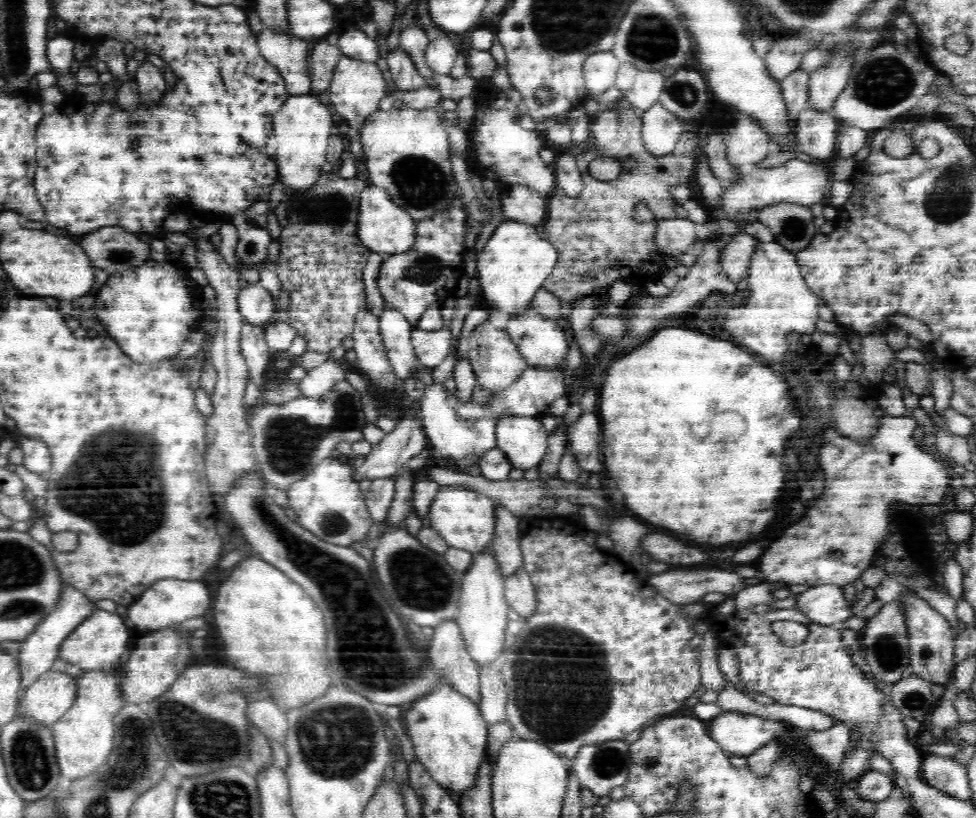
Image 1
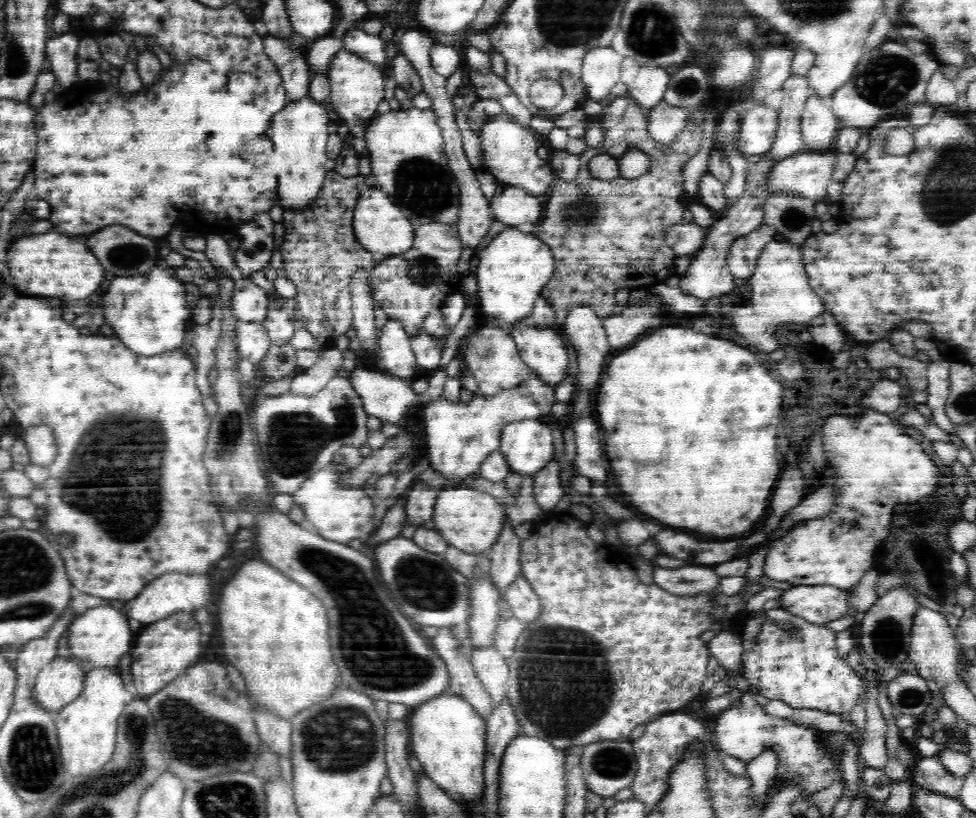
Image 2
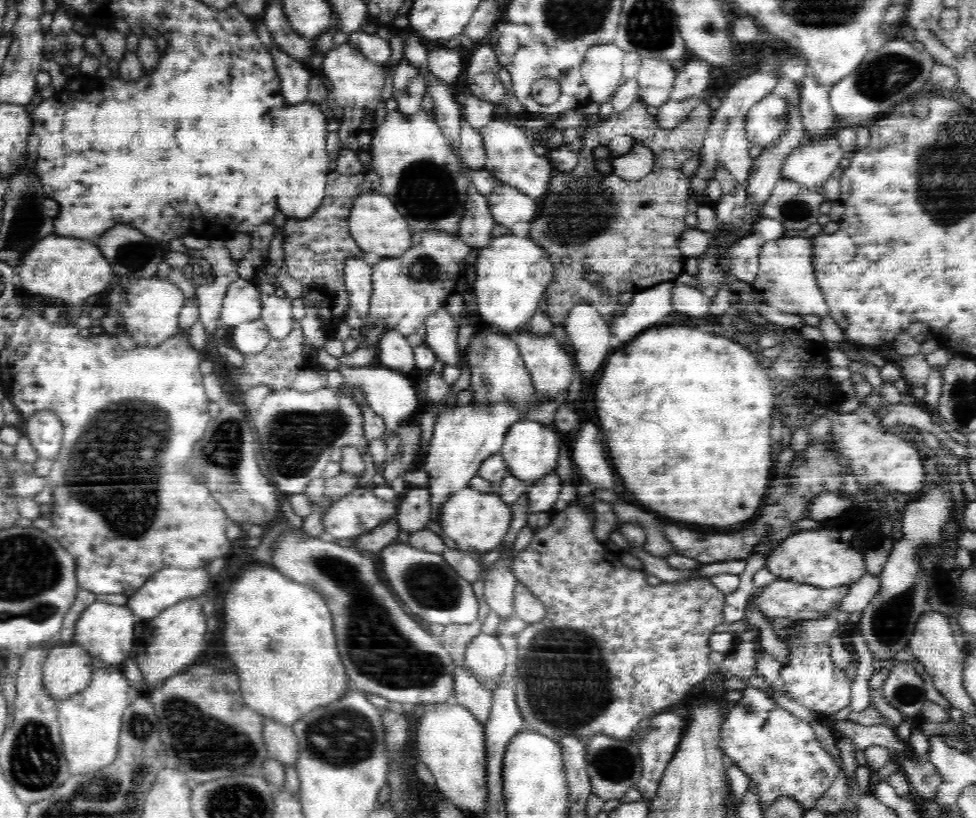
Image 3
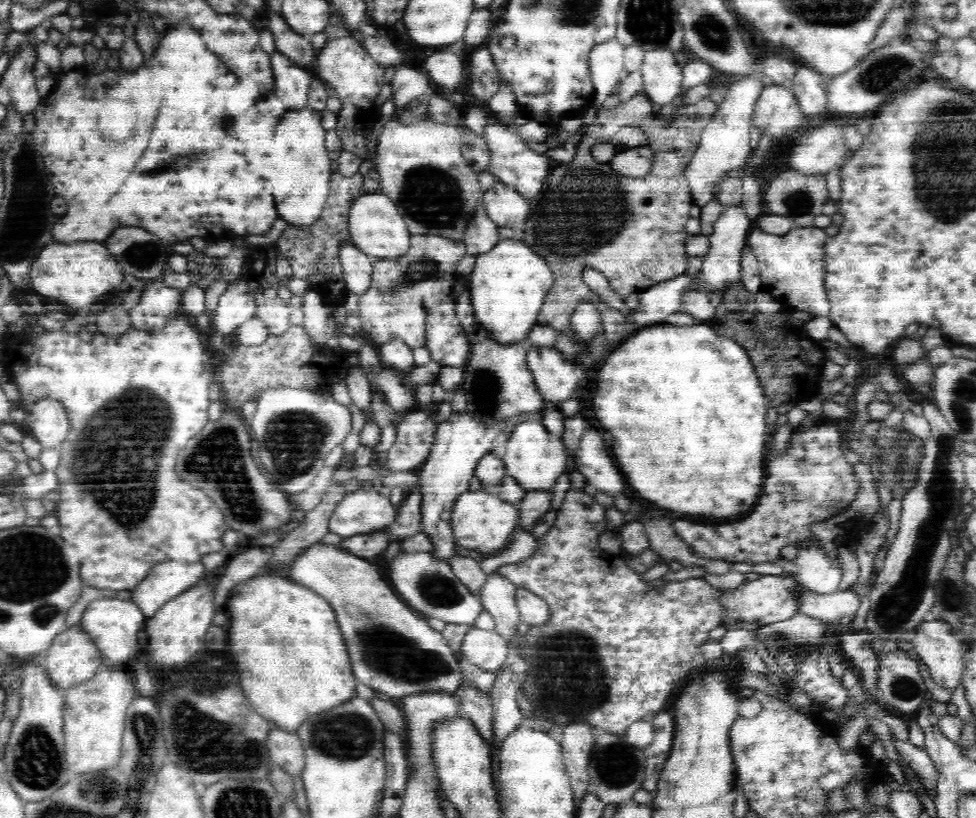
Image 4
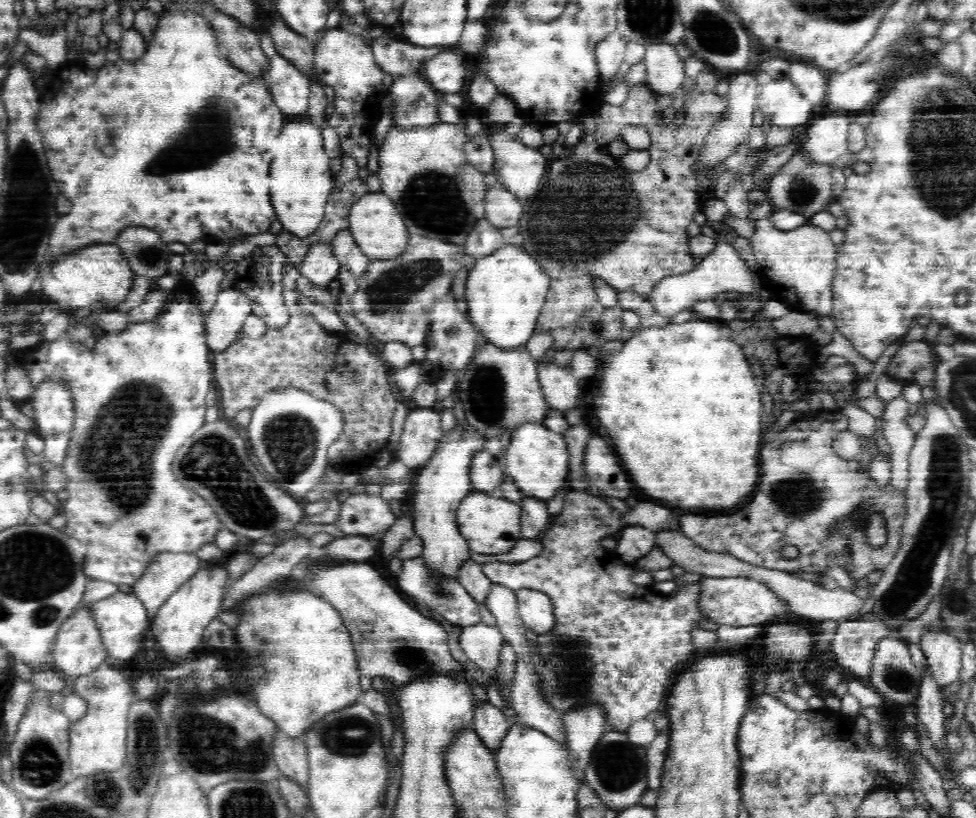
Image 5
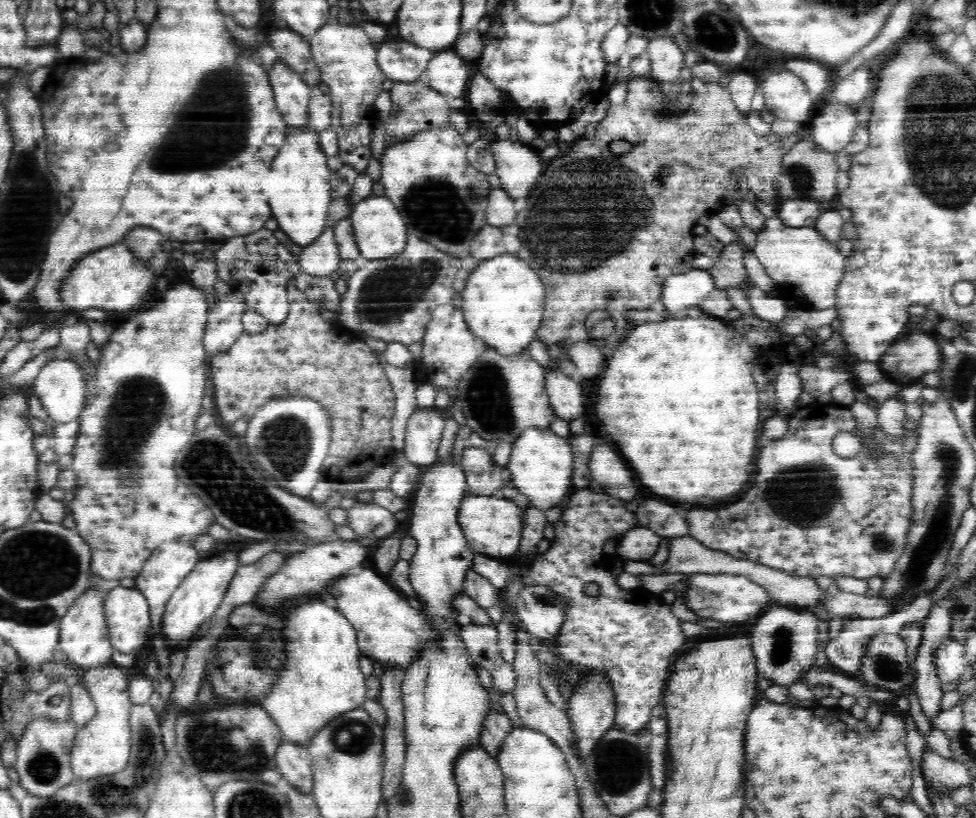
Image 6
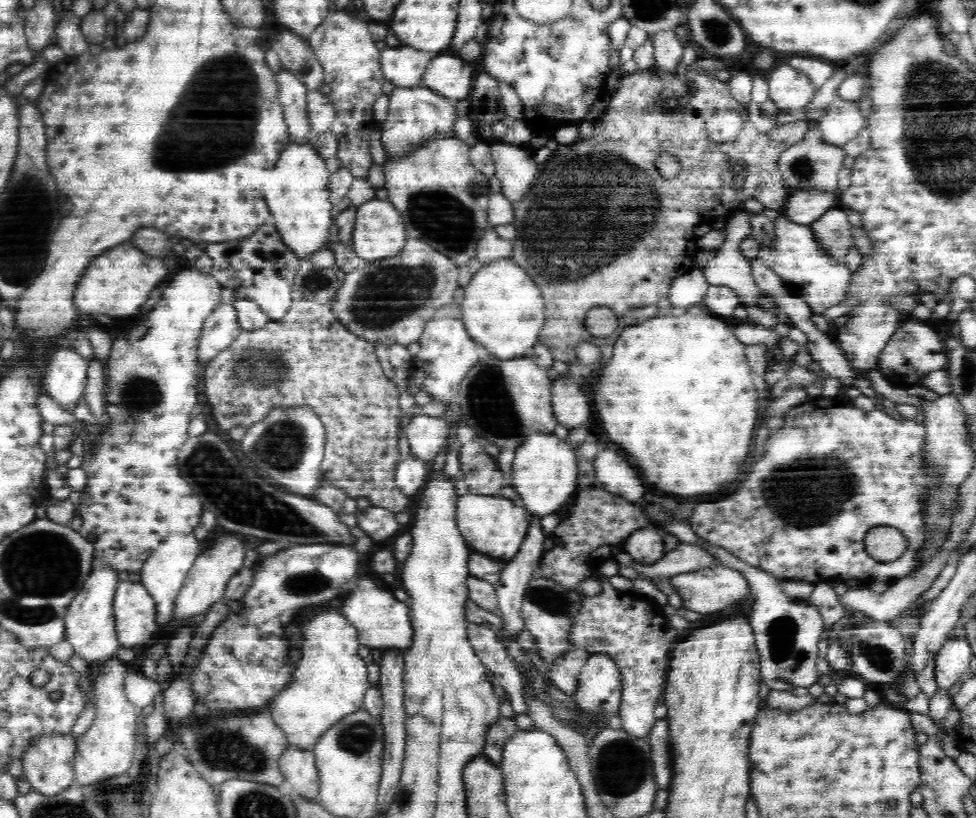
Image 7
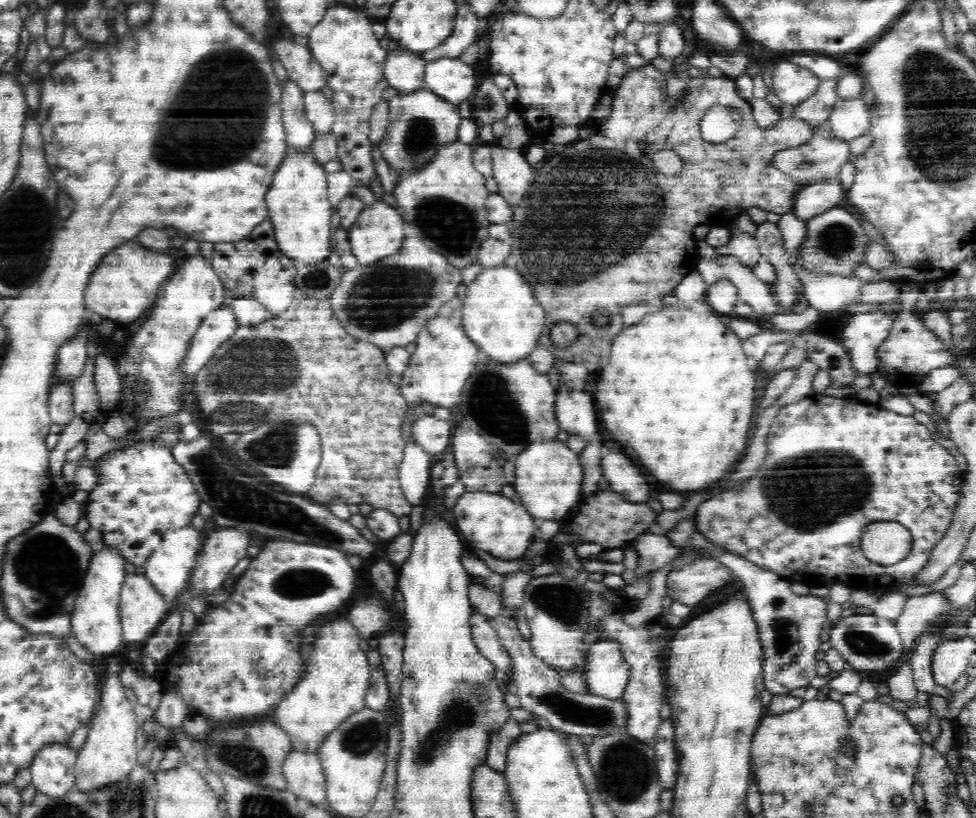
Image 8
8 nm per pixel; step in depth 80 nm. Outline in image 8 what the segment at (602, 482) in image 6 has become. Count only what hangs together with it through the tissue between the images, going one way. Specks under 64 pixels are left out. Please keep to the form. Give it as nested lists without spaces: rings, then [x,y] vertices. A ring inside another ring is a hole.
[[[610,452],[601,458],[601,471],[609,484],[609,490],[617,492],[631,503],[646,503],[648,482],[640,470],[618,452]]]

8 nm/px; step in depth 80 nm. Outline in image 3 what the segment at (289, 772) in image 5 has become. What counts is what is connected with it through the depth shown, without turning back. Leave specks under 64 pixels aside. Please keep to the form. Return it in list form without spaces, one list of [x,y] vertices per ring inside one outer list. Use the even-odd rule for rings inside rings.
[[[265,718],[263,738],[269,758],[285,766],[295,766],[299,760],[299,742],[291,726],[285,726],[274,719]]]

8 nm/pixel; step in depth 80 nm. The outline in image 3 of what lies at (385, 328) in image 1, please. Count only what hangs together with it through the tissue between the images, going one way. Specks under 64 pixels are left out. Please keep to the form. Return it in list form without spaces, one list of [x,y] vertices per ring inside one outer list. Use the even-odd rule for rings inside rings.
[[[388,330],[375,345],[378,365],[407,375],[415,366],[413,346],[406,341],[404,335]]]

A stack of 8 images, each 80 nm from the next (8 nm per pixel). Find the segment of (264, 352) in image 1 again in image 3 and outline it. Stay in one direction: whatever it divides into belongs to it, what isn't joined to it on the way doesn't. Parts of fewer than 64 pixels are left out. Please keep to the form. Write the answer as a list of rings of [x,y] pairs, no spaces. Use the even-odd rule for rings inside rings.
[[[261,318],[244,322],[229,330],[230,343],[239,352],[260,352],[272,339]]]

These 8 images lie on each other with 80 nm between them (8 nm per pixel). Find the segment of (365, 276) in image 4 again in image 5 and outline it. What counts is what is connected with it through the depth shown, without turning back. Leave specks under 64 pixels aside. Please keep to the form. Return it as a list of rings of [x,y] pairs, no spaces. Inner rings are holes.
[[[341,229],[336,234],[332,247],[338,263],[348,268],[350,274],[354,276],[354,280],[361,277],[361,274],[365,272],[365,269],[372,262],[368,256],[365,256],[361,252],[360,247],[355,243],[349,229]]]

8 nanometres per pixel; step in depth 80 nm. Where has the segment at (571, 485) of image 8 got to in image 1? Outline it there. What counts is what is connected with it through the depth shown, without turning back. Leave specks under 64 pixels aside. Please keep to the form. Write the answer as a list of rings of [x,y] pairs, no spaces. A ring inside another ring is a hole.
[[[500,418],[495,428],[497,447],[504,452],[513,468],[526,470],[539,466],[549,447],[550,432],[539,418]]]

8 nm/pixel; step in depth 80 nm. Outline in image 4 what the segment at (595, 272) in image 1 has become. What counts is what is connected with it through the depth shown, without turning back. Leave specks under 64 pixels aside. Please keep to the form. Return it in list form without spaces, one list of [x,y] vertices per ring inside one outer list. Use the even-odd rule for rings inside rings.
[[[642,92],[632,96],[626,104],[612,109],[598,108],[594,125],[584,126],[578,135],[578,154],[574,162],[556,168],[549,174],[542,194],[528,199],[528,220],[522,240],[548,262],[554,275],[537,316],[540,326],[552,327],[558,334],[567,334],[576,343],[582,344],[575,338],[569,318],[580,304],[588,302],[599,308],[602,330],[610,341],[630,332],[626,326],[610,328],[612,320],[622,324],[626,322],[626,317],[597,301],[595,293],[582,280],[582,270],[586,266],[602,272],[610,288],[622,299],[627,294],[638,293],[642,288],[650,288],[686,273],[689,255],[685,240],[689,234],[684,226],[694,202],[685,170],[717,108],[711,99],[702,98],[694,106],[678,110],[676,120],[662,122],[654,116],[650,99]],[[626,126],[640,129],[648,138],[648,147],[654,152],[654,163],[647,176],[628,179],[618,174],[610,162],[600,164],[591,156],[593,146],[611,143],[612,137]]]

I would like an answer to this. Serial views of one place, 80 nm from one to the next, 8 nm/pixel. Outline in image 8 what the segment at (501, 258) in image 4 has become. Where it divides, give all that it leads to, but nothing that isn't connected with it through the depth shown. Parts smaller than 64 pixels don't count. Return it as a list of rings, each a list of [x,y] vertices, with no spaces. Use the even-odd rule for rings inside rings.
[[[508,266],[483,268],[467,286],[461,313],[462,326],[468,338],[498,363],[527,359],[543,336],[544,307],[532,294],[528,282]]]

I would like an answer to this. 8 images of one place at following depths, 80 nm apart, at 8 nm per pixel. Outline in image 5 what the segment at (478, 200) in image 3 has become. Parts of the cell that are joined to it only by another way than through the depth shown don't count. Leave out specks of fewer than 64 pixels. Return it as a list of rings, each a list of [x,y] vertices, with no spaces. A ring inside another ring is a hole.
[[[484,217],[467,236],[467,242],[464,244],[465,254],[474,259],[484,258],[508,243],[500,234],[499,228]]]

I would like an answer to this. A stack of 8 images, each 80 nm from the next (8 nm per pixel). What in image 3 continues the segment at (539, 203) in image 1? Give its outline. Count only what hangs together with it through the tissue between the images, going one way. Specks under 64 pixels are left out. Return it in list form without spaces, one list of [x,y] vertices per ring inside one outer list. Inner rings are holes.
[[[496,182],[487,199],[493,219],[498,224],[512,226],[522,220],[530,222],[536,216],[536,199],[524,195],[512,185]]]

